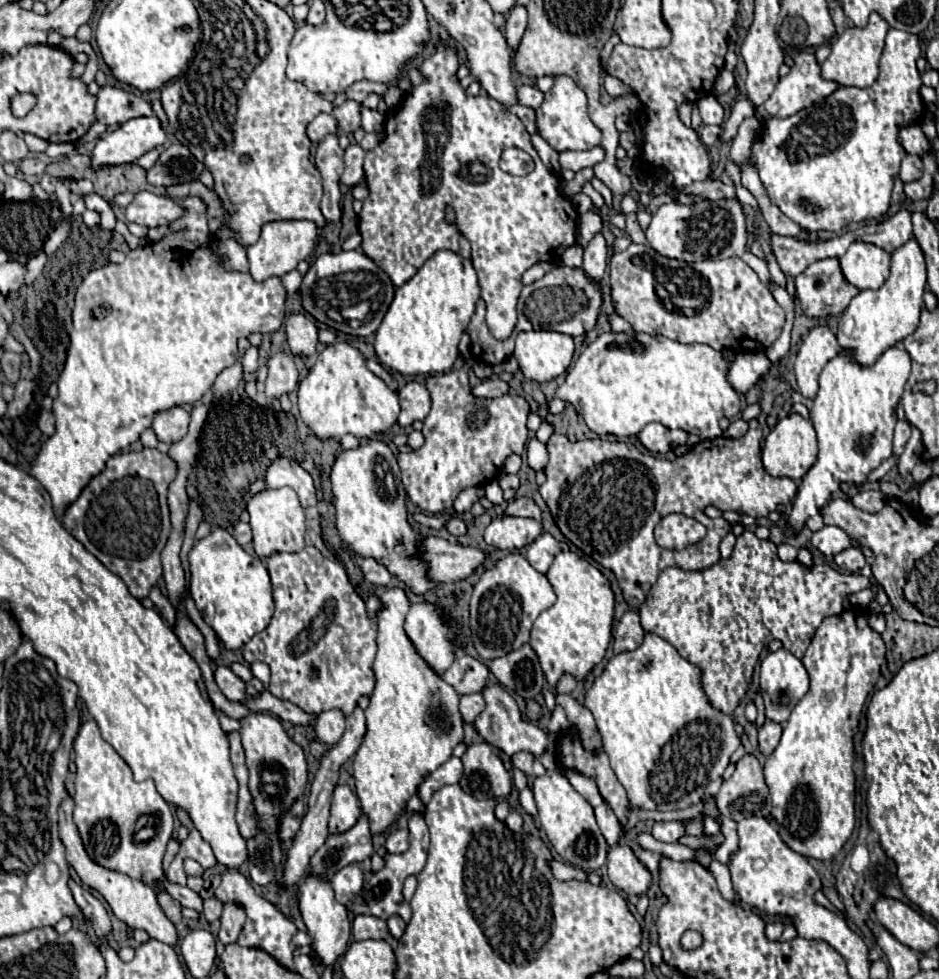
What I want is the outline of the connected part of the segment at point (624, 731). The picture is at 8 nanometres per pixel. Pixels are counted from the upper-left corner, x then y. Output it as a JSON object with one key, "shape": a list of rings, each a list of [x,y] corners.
{"shape":[[[647,633],[643,645],[641,645],[639,649],[629,651],[629,653],[619,653],[619,655],[615,655],[615,657],[605,665],[603,673],[593,681],[591,689],[585,693],[583,705],[585,705],[585,707],[593,713],[593,717],[595,717],[597,729],[599,729],[601,739],[603,739],[603,751],[607,753],[609,765],[611,765],[613,773],[617,775],[619,783],[625,787],[627,799],[629,799],[631,805],[635,805],[635,807],[639,807],[639,809],[653,809],[653,811],[675,811],[675,809],[685,809],[685,807],[697,803],[697,801],[703,797],[703,789],[707,787],[707,783],[711,783],[711,781],[715,781],[717,777],[723,775],[725,767],[729,765],[731,753],[741,745],[741,739],[739,739],[739,735],[737,735],[735,729],[733,729],[733,717],[731,717],[731,715],[725,715],[725,713],[721,713],[721,711],[717,711],[717,709],[713,709],[713,707],[709,705],[709,701],[707,701],[707,697],[705,697],[705,693],[703,693],[703,689],[701,689],[701,685],[699,685],[699,679],[701,679],[701,671],[699,671],[697,665],[685,661],[685,659],[677,653],[677,649],[675,649],[673,645],[669,645],[669,641],[665,641],[665,639],[657,637],[657,635]]]}

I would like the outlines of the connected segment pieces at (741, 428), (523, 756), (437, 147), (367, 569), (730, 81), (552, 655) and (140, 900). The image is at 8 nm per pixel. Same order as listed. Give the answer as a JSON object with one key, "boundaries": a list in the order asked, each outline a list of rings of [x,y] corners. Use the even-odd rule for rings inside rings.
{"boundaries":[[[[735,419],[731,421],[731,425],[725,429],[725,437],[731,437],[731,439],[737,439],[737,437],[743,437],[747,433],[747,423],[743,419]]],[[[515,753],[511,757],[511,763],[515,769],[523,771],[528,778],[539,777],[546,773],[539,759],[533,757],[531,753]]],[[[439,45],[437,55],[429,57],[419,67],[425,83],[413,87],[413,91],[405,95],[401,109],[387,115],[385,139],[375,149],[367,151],[365,175],[371,193],[363,201],[363,209],[359,213],[359,235],[363,239],[361,249],[391,277],[395,287],[401,287],[435,251],[459,251],[459,235],[463,235],[471,243],[481,299],[487,303],[487,327],[495,339],[505,341],[517,323],[517,299],[523,287],[521,275],[539,261],[555,263],[567,247],[575,245],[579,215],[573,203],[561,195],[559,175],[541,163],[531,145],[531,135],[519,117],[487,95],[469,97],[455,79],[457,69],[459,61],[455,51],[447,45]],[[507,147],[527,151],[535,161],[535,169],[525,177],[501,171],[499,157]],[[449,205],[455,211],[455,223],[445,219],[443,211]]],[[[365,557],[365,559],[359,559],[359,567],[365,575],[365,579],[373,585],[389,585],[393,575],[389,573],[389,569],[385,569],[385,565],[381,565],[379,561],[371,559],[371,557]]],[[[723,69],[715,81],[715,95],[721,95],[721,93],[727,93],[731,87],[735,85],[735,79],[733,79],[733,73],[729,73],[727,69]]],[[[561,551],[555,557],[547,571],[547,579],[557,593],[557,601],[535,619],[529,645],[539,657],[547,683],[555,687],[563,673],[571,673],[579,681],[585,679],[585,675],[603,659],[611,641],[615,595],[609,579],[573,551]]],[[[67,795],[65,801],[61,801],[61,805],[59,805],[59,837],[61,837],[61,843],[65,845],[67,863],[77,871],[81,881],[87,887],[99,891],[105,897],[105,901],[111,905],[113,913],[123,923],[127,923],[131,929],[145,929],[151,935],[151,939],[157,939],[157,941],[167,943],[167,945],[175,945],[177,943],[175,925],[165,917],[163,909],[159,907],[155,891],[147,883],[143,883],[143,881],[135,881],[131,877],[125,877],[123,873],[117,873],[117,871],[111,871],[111,869],[105,869],[105,867],[93,863],[87,857],[85,849],[83,849],[83,843],[81,843],[81,837],[79,837],[79,831],[77,831],[77,827],[73,823],[71,813],[73,813],[73,797]]]]}

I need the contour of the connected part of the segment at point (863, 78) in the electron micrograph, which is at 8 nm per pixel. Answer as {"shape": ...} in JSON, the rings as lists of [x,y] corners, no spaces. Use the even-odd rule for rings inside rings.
{"shape":[[[871,13],[869,25],[865,29],[849,27],[841,37],[837,37],[833,41],[831,55],[821,65],[821,75],[827,81],[835,81],[841,87],[849,87],[849,85],[869,87],[869,85],[873,85],[873,81],[879,75],[879,59],[881,59],[881,51],[883,51],[883,45],[885,45],[887,31],[889,31],[887,21],[883,17],[879,17],[877,13]]]}

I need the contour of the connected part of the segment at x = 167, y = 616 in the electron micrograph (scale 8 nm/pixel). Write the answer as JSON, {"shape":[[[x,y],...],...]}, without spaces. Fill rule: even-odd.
{"shape":[[[154,586],[149,594],[150,600],[157,607],[159,613],[167,621],[171,629],[175,628],[176,610],[170,603],[169,599],[165,597],[157,586]]]}

